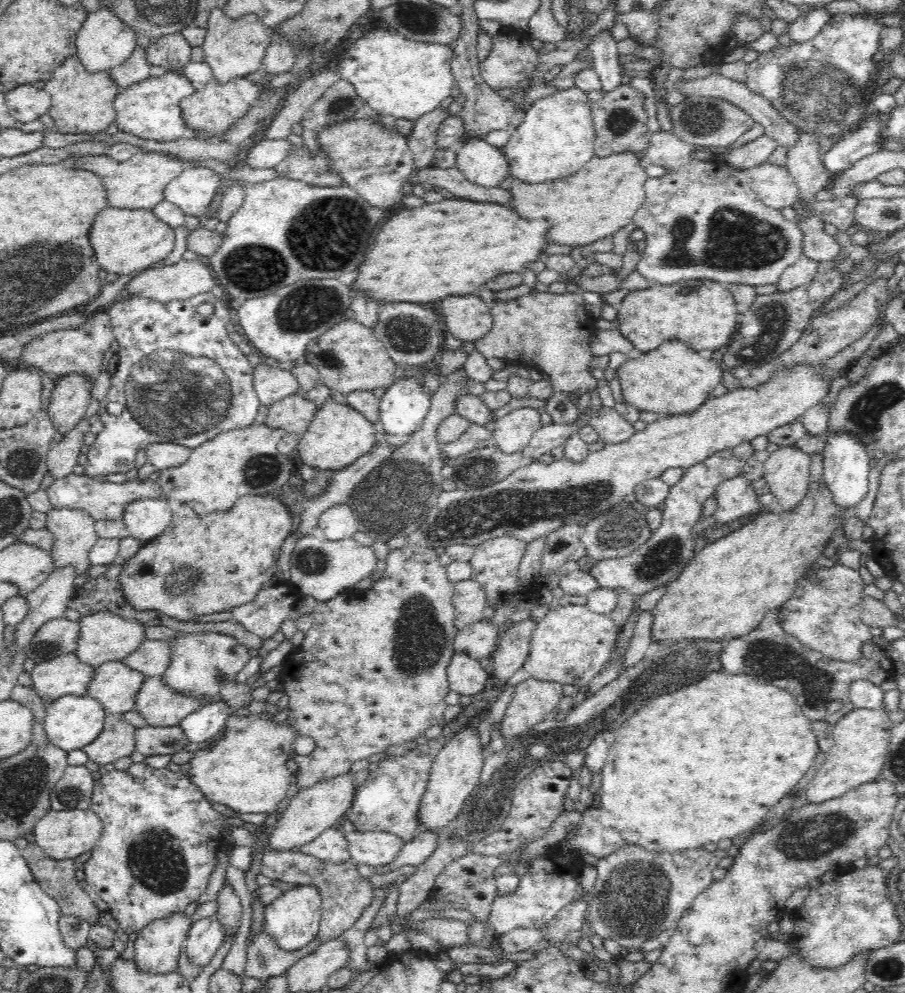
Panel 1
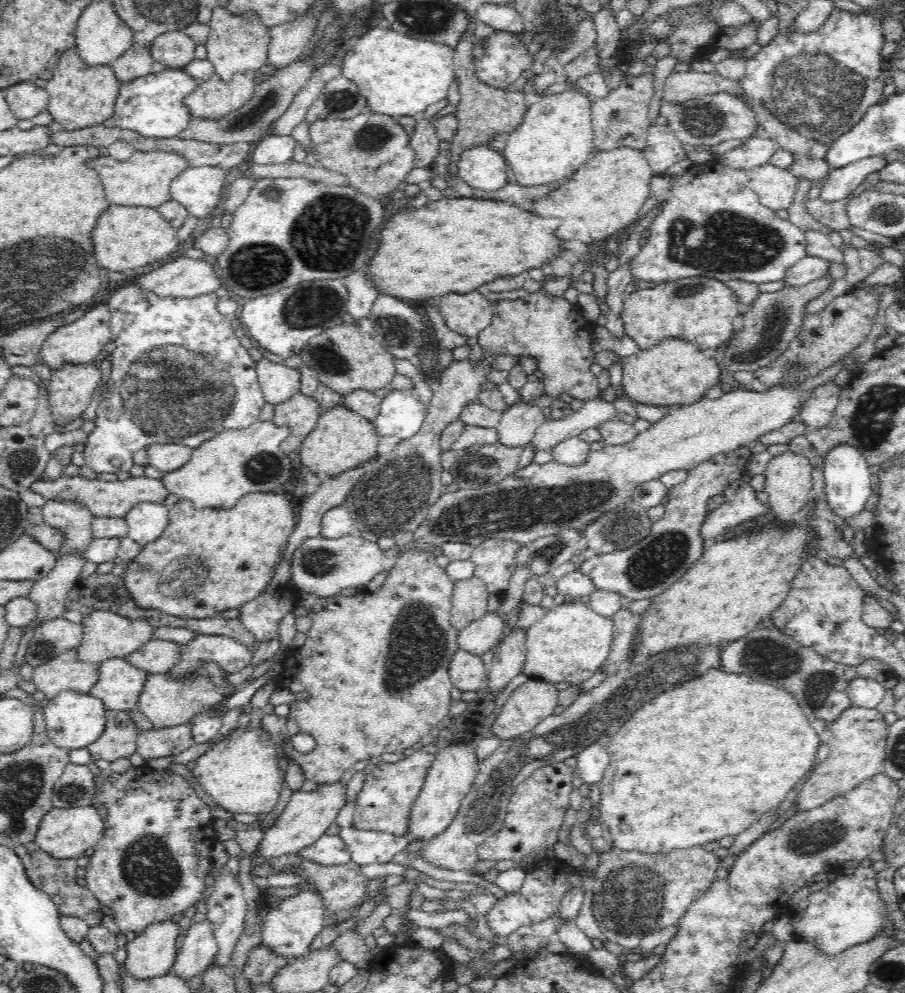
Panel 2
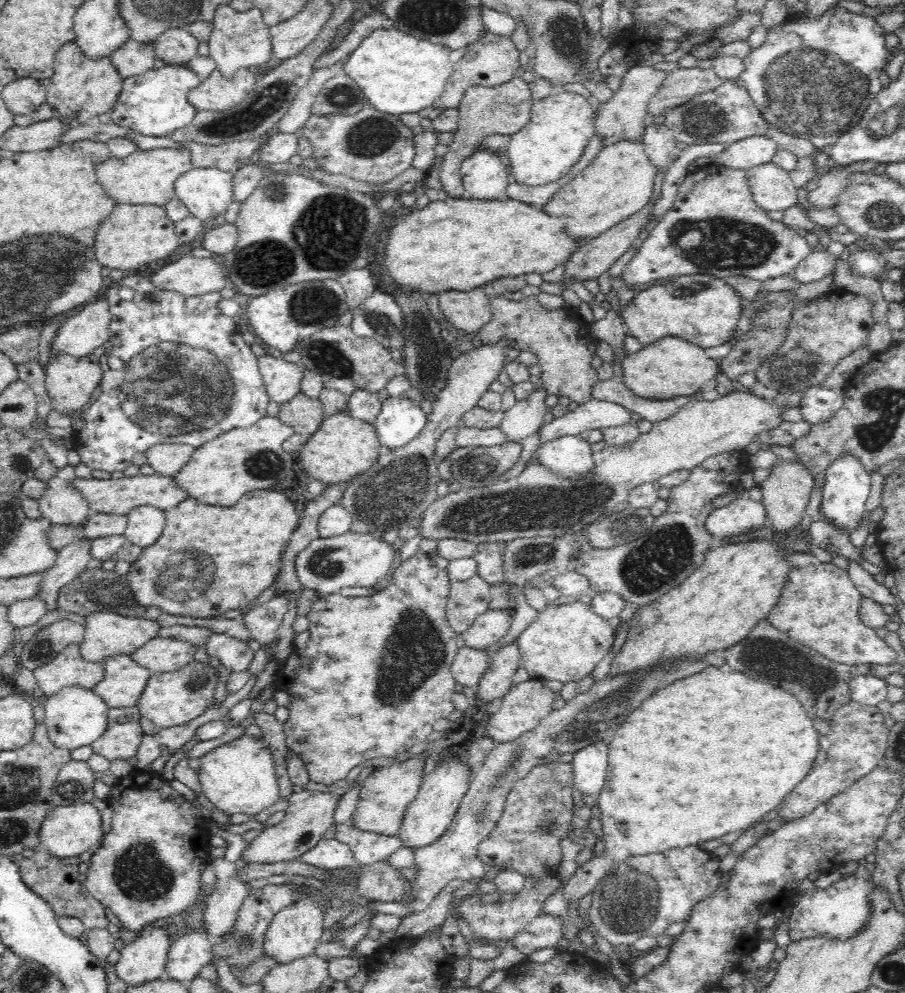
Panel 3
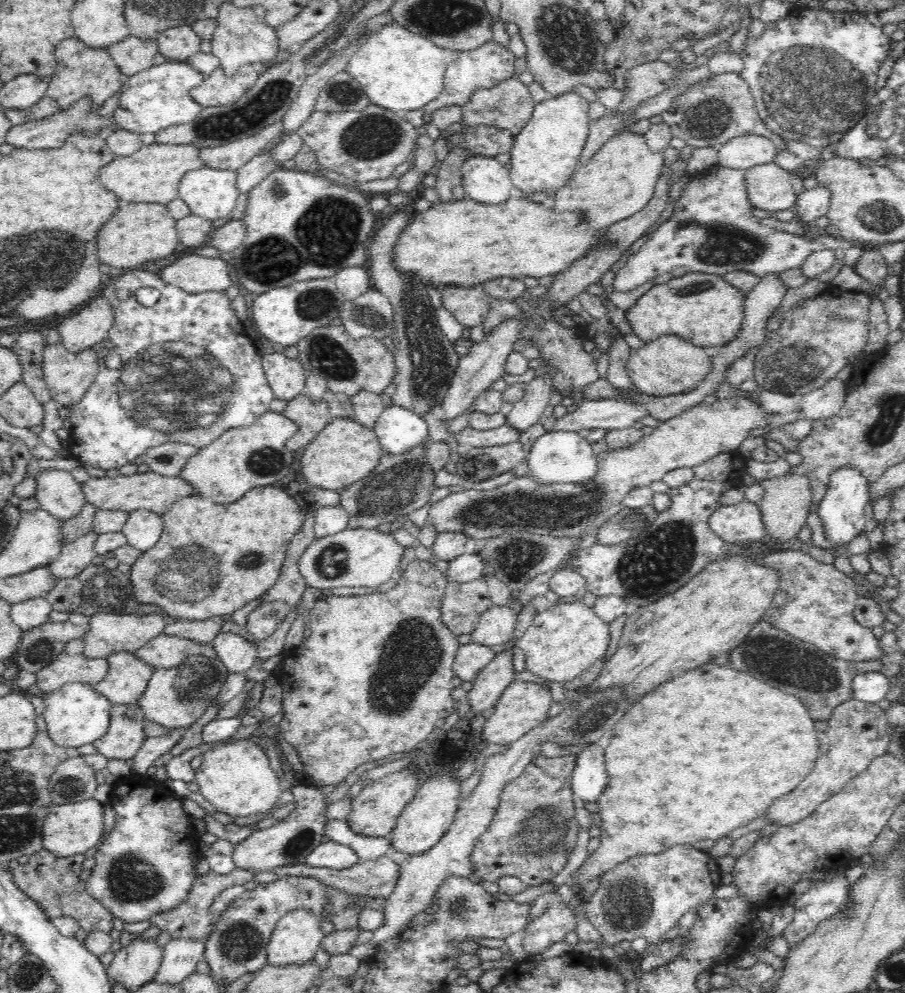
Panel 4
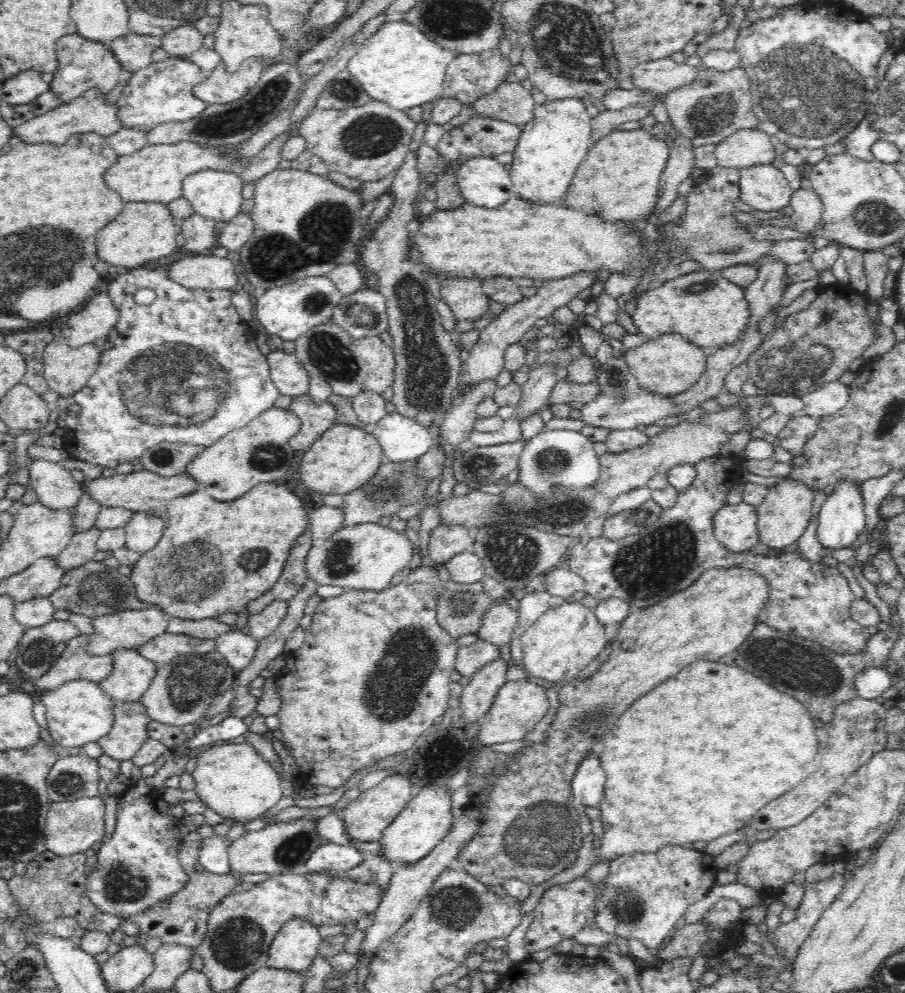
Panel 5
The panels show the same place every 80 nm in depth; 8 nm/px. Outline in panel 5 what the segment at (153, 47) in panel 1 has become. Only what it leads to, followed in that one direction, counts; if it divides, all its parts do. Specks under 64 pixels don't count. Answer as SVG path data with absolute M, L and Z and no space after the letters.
M194 24L178 26L162 36L162 48L168 57L186 58L203 47L205 36Z

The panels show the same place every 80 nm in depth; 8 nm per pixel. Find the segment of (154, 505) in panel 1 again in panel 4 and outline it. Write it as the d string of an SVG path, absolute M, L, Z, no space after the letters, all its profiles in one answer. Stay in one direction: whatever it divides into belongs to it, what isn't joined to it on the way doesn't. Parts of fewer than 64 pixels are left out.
M140 509L129 513L122 531L130 546L144 552L158 542L163 532L163 518L154 511Z

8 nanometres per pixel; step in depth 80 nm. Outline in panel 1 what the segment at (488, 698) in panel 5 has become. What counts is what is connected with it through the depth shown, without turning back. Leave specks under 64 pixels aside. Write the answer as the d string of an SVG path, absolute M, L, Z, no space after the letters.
M528 619L514 623L502 634L497 648L491 655L494 660L492 676L504 684L523 668L530 654L530 639L537 626L536 620Z

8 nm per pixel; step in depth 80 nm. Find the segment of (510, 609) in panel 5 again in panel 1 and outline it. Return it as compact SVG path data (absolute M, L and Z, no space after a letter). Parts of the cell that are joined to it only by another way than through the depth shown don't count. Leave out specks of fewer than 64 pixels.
M482 619L469 624L462 630L457 629L455 650L475 660L488 658L497 648L503 629L496 627L492 619Z

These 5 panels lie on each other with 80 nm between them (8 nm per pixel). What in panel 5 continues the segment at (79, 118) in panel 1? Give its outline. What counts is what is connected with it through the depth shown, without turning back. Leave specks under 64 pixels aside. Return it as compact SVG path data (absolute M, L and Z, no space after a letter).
M77 32L65 34L57 40L56 54L59 64L49 84L50 92L64 104L82 96L88 89L98 89L102 95L106 95L119 82L122 65L107 43L92 41Z

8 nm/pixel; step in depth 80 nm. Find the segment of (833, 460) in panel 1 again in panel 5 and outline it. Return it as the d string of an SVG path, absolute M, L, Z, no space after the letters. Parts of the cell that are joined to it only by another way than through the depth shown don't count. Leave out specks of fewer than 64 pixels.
M844 478L821 506L816 536L827 550L846 548L862 534L866 519L860 489L861 484Z

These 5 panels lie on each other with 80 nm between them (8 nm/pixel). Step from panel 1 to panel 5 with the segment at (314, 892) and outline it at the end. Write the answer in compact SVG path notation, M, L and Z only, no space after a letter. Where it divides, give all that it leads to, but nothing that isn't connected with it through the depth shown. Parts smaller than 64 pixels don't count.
M294 918L286 922L282 926L280 932L276 934L274 940L269 948L269 955L267 958L267 966L270 968L279 968L280 970L293 970L294 972L307 971L314 958L318 955L318 947L323 938L318 933L318 927L302 918Z

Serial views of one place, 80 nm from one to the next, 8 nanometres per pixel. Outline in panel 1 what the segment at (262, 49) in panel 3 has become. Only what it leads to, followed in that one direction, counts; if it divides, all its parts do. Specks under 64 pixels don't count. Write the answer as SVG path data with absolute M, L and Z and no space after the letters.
M213 8L206 27L207 34L201 47L205 61L212 67L213 76L219 83L226 84L234 77L247 77L262 67L273 34L270 27L260 22L257 14L245 14L239 19L233 19L228 17L221 8Z

